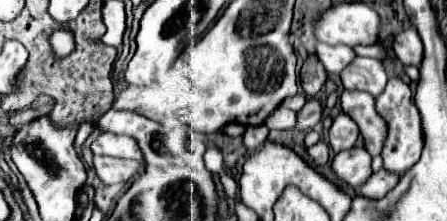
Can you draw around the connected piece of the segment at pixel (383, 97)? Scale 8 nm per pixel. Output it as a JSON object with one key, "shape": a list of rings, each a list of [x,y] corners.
{"shape":[[[391,77],[387,81],[387,87],[383,89],[383,93],[379,93],[379,97],[375,99],[375,109],[387,123],[387,137],[385,137],[385,143],[381,149],[383,169],[389,173],[403,175],[409,167],[413,167],[419,161],[421,147],[423,147],[421,121],[419,121],[419,111],[413,103],[411,87],[405,81],[401,81],[399,77]]]}

